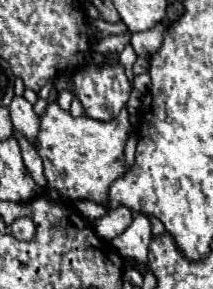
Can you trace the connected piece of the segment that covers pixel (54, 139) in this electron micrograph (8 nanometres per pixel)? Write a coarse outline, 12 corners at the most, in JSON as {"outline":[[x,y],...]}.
{"outline":[[58,104],[34,140],[48,188],[104,204],[124,174],[128,108],[100,122]]}

